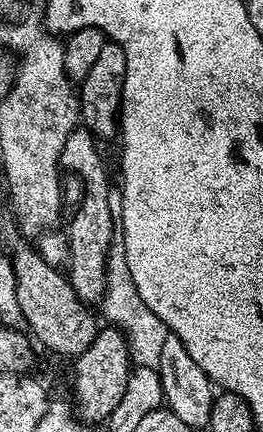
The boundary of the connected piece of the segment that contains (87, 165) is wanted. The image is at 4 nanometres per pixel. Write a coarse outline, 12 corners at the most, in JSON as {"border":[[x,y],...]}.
{"border":[[73,127],[61,166],[83,197],[69,218],[67,277],[100,303],[115,241],[115,206],[98,139]]}

